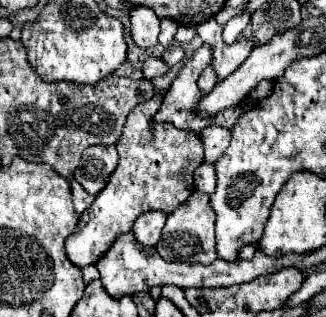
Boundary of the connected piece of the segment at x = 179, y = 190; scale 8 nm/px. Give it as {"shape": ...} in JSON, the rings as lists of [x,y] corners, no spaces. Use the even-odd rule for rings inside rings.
{"shape":[[[157,92],[153,100],[137,104],[127,116],[121,140],[115,144],[119,152],[117,172],[113,172],[105,192],[95,198],[93,206],[81,216],[77,230],[65,242],[69,260],[79,268],[97,262],[113,238],[129,232],[137,216],[151,210],[171,214],[195,190],[193,172],[203,164],[201,136],[189,130],[179,130],[167,122],[153,122],[163,96],[165,92]]]}

